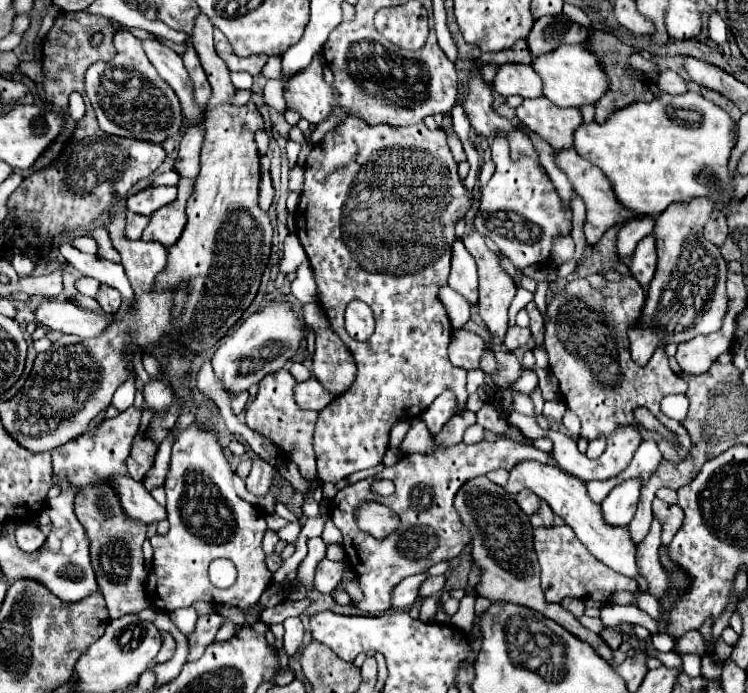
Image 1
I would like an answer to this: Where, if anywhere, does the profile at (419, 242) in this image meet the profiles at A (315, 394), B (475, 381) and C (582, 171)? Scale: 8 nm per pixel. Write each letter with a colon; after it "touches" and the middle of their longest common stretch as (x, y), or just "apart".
A: touches (326, 405)
B: touches (465, 383)
C: apart

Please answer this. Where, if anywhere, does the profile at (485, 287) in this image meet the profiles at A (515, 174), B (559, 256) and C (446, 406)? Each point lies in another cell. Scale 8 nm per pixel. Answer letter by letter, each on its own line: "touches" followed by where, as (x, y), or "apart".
A: touches (479, 233)
B: apart
C: apart

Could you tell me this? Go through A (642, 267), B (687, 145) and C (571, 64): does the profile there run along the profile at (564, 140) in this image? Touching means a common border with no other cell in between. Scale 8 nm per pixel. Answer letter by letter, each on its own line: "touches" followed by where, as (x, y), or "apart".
A: apart
B: touches (575, 132)
C: touches (557, 104)

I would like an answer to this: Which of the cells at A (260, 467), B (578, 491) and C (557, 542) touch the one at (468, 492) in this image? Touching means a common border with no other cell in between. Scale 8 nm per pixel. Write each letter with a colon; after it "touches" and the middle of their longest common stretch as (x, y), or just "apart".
A: apart
B: touches (508, 492)
C: touches (539, 571)

